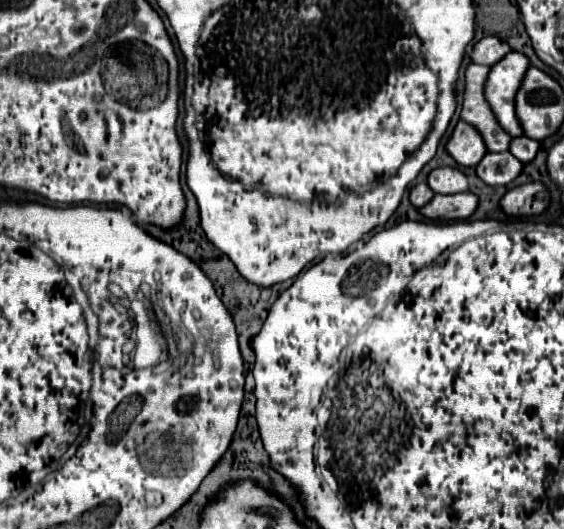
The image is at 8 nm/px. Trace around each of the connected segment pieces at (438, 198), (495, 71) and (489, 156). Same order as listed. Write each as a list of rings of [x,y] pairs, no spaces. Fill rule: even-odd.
[[[463,192],[449,196],[435,194],[431,202],[419,208],[419,212],[429,220],[461,220],[471,216],[475,208],[477,208],[477,196],[471,192]]]
[[[509,52],[489,68],[483,88],[495,120],[511,136],[523,134],[519,120],[515,120],[515,88],[519,88],[519,76],[523,76],[525,68],[529,68],[527,56],[521,52]]]
[[[487,152],[483,160],[477,164],[475,172],[489,186],[505,186],[519,176],[521,168],[523,164],[509,152],[501,152],[501,154]]]

